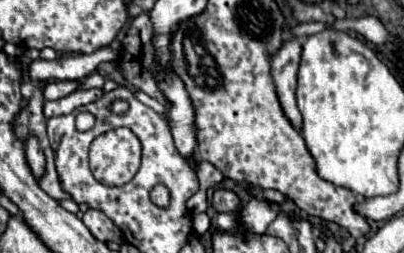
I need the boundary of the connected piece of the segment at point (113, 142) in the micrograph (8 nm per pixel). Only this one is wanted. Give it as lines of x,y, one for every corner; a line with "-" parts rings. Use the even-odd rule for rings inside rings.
114,128
90,144
90,170
106,186
124,186
126,172
138,170
140,140
128,128

